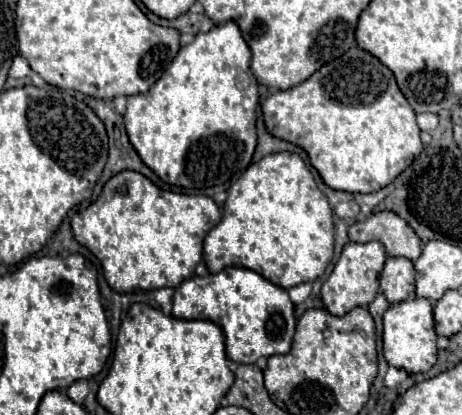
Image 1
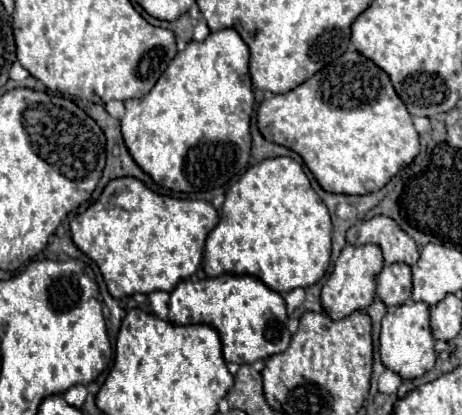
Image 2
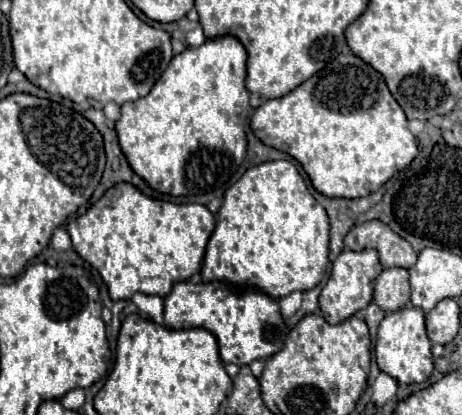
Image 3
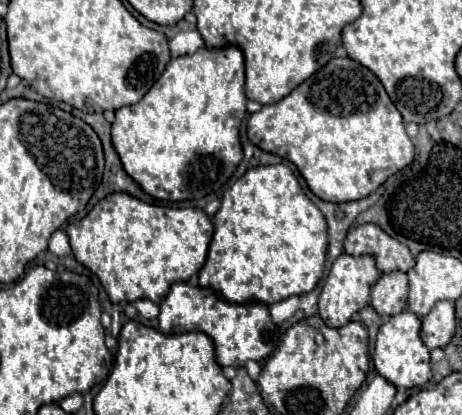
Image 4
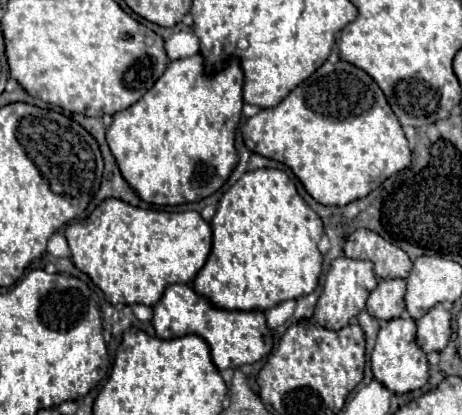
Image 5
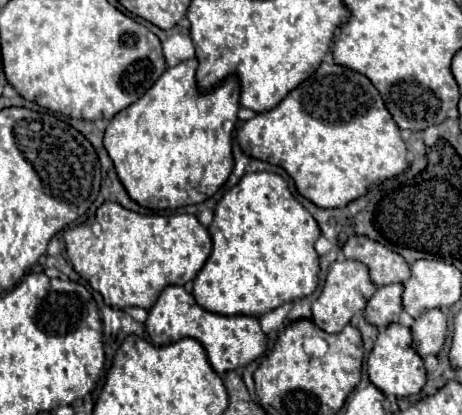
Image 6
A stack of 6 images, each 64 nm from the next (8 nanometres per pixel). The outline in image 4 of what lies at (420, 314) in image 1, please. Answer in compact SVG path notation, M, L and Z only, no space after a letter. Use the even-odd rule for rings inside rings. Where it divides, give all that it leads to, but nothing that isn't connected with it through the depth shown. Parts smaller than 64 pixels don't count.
M400 312L396 316L388 316L378 330L374 366L378 374L382 374L394 386L402 386L402 388L424 386L432 378L430 350L422 342L420 330L422 330L422 320L414 312Z

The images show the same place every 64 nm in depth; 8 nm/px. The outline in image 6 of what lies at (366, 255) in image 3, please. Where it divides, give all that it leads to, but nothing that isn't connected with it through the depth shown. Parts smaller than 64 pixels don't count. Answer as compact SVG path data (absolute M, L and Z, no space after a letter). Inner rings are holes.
M336 260L328 268L328 276L326 276L322 294L312 304L312 322L326 332L340 332L354 314L364 310L366 300L374 294L374 290L376 286L370 280L370 272L366 264L356 262L356 260Z

